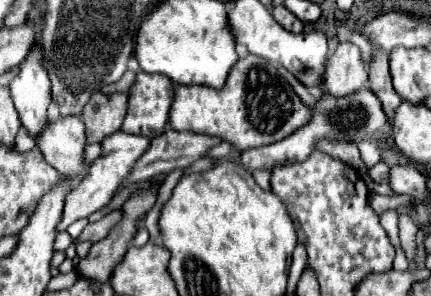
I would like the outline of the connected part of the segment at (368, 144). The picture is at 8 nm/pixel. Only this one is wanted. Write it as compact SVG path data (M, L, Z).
M374 140L360 142L358 148L360 148L360 158L362 158L366 168L372 168L372 166L376 166L380 162L380 152L378 152L378 146L376 146Z

